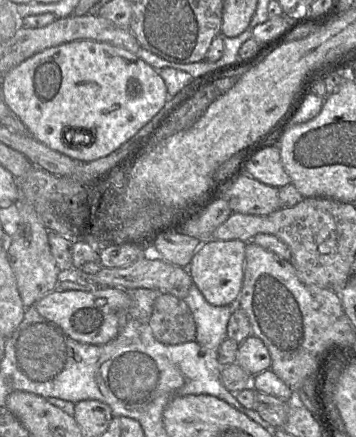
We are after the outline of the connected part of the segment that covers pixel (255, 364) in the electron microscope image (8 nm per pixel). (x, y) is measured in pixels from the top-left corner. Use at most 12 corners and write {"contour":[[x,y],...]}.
{"contour":[[251,335],[239,344],[236,363],[255,376],[270,369],[263,341]]}

